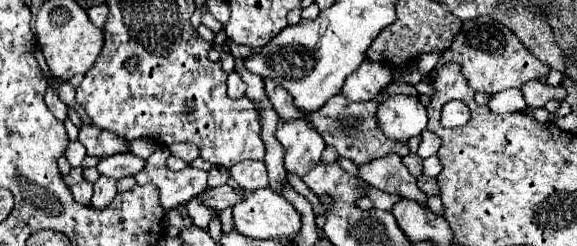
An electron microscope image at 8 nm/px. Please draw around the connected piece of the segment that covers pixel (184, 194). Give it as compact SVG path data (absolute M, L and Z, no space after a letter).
M160 145L150 157L150 167L136 175L138 185L154 185L160 191L160 205L168 211L184 201L192 199L194 195L202 193L207 188L208 172L194 167L186 167L182 171L170 171L164 167L164 147Z

